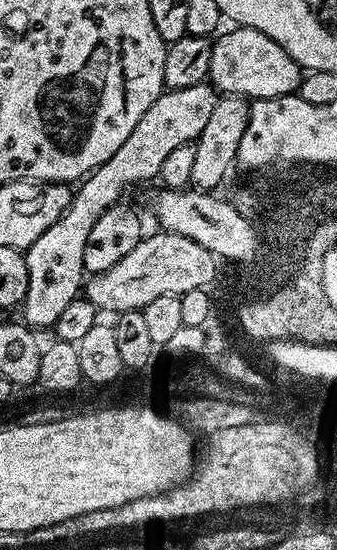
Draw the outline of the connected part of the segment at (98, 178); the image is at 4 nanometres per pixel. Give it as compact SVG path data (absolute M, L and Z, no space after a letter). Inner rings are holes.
M205 83L194 87L169 89L160 94L152 104L150 111L138 119L138 127L130 131L126 143L114 151L114 155L104 165L99 165L93 173L79 182L70 207L50 227L50 231L42 231L38 239L24 253L28 268L28 286L22 312L23 320L37 330L55 326L58 315L69 306L70 302L81 296L82 286L86 281L84 272L84 256L86 255L86 239L90 239L90 231L94 223L98 223L103 213L112 205L121 204L124 189L136 185L139 181L159 178L162 163L177 147L190 145L202 135L206 122L216 106L217 90Z

